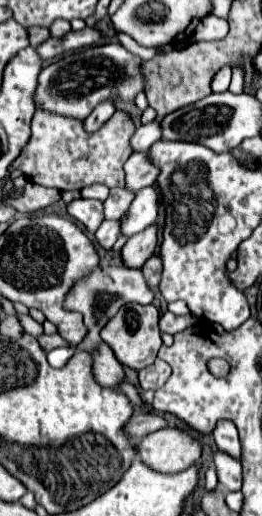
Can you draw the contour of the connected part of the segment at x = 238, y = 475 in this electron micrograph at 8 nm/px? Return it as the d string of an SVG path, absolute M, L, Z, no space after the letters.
M216 451L214 465L218 473L218 485L226 491L238 491L242 487L242 465L234 457Z

